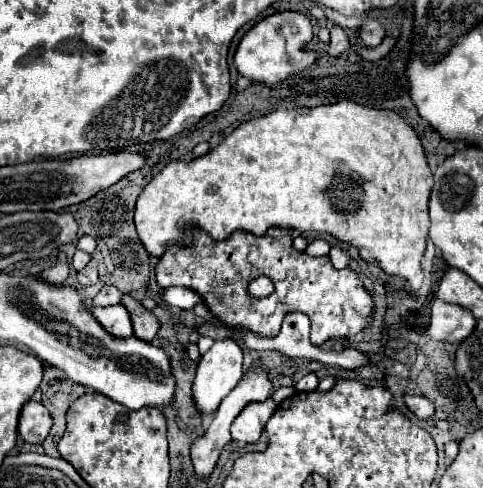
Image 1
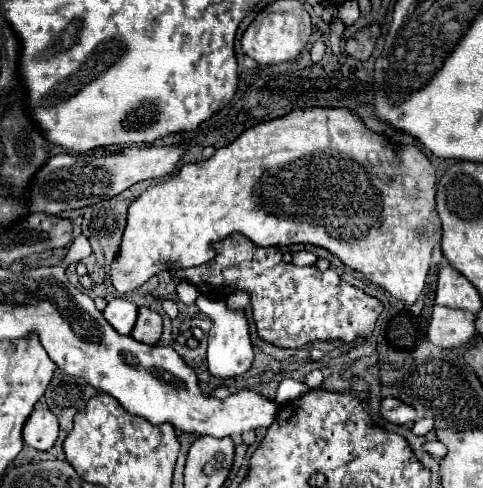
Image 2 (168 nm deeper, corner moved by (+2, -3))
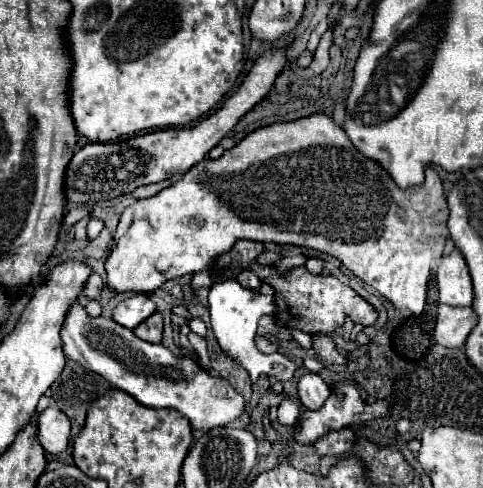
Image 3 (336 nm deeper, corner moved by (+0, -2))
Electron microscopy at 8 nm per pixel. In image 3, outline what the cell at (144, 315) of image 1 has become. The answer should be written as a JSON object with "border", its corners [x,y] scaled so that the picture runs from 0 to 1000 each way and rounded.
{"border":[[[319,641],[315,650],[306,650],[298,662],[290,662],[277,674],[277,686],[306,699],[306,703],[331,703],[331,695],[335,695],[335,645]]]}

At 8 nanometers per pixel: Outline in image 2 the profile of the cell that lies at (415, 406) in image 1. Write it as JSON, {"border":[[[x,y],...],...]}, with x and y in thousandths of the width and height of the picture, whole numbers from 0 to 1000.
{"border":[[[795,816],[791,820],[791,836],[787,836],[791,852],[816,869],[849,869],[861,861],[861,840],[845,836],[845,828],[828,824],[828,820],[812,820],[812,816]]]}

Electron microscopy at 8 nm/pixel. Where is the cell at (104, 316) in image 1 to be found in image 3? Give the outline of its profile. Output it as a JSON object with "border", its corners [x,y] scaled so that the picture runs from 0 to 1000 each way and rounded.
{"border":[[[277,605],[269,613],[257,613],[236,633],[236,658],[253,670],[277,674],[286,662],[306,654],[315,641],[323,641],[323,625],[306,605]]]}

